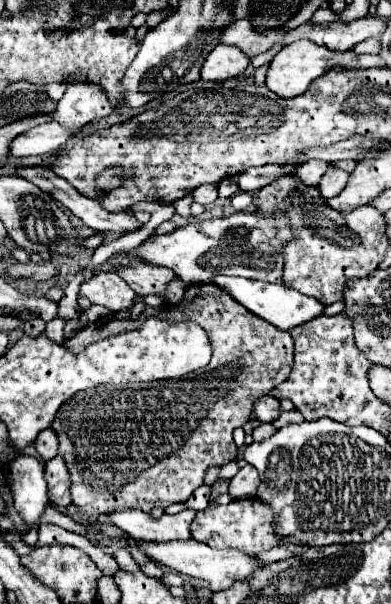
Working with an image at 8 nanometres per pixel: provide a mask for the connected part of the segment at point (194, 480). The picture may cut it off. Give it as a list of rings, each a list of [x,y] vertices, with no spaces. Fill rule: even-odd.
[[[205,284],[205,286],[191,286],[185,290],[185,296],[181,300],[183,304],[179,306],[171,306],[171,308],[161,308],[161,310],[151,310],[147,308],[141,318],[137,322],[129,322],[129,320],[111,320],[111,322],[95,322],[95,324],[89,324],[85,326],[83,330],[79,330],[73,338],[65,340],[65,348],[73,354],[79,354],[83,352],[89,344],[97,342],[97,340],[103,340],[103,338],[111,338],[115,334],[121,334],[123,330],[131,330],[133,324],[141,324],[145,322],[145,318],[149,316],[159,316],[159,318],[165,318],[165,320],[173,320],[173,322],[195,322],[199,324],[211,344],[213,344],[213,356],[211,356],[211,362],[205,366],[205,368],[199,368],[195,372],[191,372],[189,376],[185,378],[179,378],[179,380],[159,380],[159,382],[151,382],[151,384],[139,384],[139,386],[125,386],[125,388],[113,388],[113,386],[95,386],[95,388],[89,388],[85,392],[79,392],[75,394],[73,398],[69,398],[61,408],[59,408],[59,414],[55,414],[55,420],[51,424],[51,428],[55,430],[57,438],[59,438],[59,456],[65,460],[67,464],[67,470],[69,470],[69,476],[71,476],[71,498],[73,498],[73,504],[79,508],[79,514],[81,518],[85,520],[99,520],[101,516],[109,514],[111,510],[119,510],[119,508],[139,508],[143,512],[151,512],[155,506],[159,508],[167,508],[169,504],[175,504],[175,502],[185,502],[201,484],[203,484],[203,478],[205,478],[205,472],[209,466],[223,466],[227,462],[231,462],[231,458],[237,456],[237,446],[233,442],[233,430],[239,428],[239,426],[245,426],[247,420],[249,420],[249,414],[253,412],[253,404],[265,396],[269,390],[273,390],[275,386],[279,386],[291,372],[291,362],[293,362],[293,338],[289,332],[281,332],[281,330],[275,330],[275,326],[271,326],[269,322],[263,322],[261,318],[255,318],[245,306],[241,306],[235,298],[231,298],[227,292],[223,292],[221,288],[217,288],[215,284]]]

